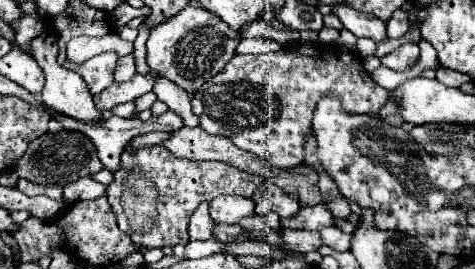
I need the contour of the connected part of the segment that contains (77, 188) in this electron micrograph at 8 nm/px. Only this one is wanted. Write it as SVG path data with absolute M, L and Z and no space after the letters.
M79 178L77 182L71 182L65 186L65 200L79 202L79 200L95 200L101 194L105 194L105 186L95 182L93 178Z

